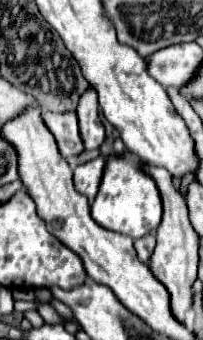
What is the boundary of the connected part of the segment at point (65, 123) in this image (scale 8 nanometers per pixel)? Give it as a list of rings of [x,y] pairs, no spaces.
[[[42,112],[42,120],[46,128],[56,138],[58,150],[64,158],[76,156],[84,150],[82,136],[78,130],[78,118],[76,112]]]

